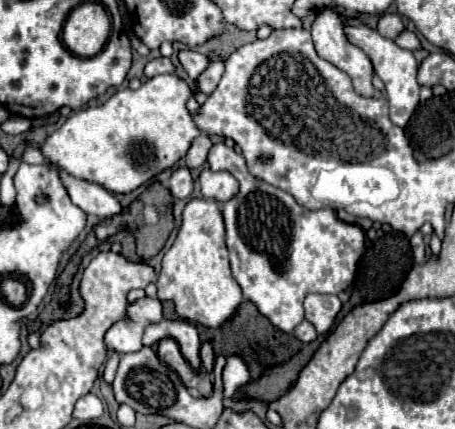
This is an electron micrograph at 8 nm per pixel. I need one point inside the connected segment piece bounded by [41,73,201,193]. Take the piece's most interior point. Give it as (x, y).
(95, 144)

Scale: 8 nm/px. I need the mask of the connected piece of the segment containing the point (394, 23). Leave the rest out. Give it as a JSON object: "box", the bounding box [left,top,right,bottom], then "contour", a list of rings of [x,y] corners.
{"box":[377,13,405,39],"contour":[[[385,13],[385,15],[381,15],[381,17],[379,17],[377,31],[379,31],[383,37],[393,39],[393,37],[397,37],[403,29],[405,29],[405,27],[403,27],[403,23],[401,23],[399,15],[395,15],[395,13]]]}

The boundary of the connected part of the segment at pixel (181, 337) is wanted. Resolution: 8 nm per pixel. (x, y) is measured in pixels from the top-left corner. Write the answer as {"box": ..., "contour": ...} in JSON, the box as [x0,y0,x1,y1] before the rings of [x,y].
{"box":[143,319,200,370],"contour":[[[177,319],[177,321],[161,321],[155,325],[149,325],[145,329],[143,335],[143,345],[157,345],[161,339],[175,339],[181,347],[181,353],[185,355],[185,359],[195,370],[195,345],[200,342],[198,330],[195,329],[193,323],[185,321],[185,319]]]}

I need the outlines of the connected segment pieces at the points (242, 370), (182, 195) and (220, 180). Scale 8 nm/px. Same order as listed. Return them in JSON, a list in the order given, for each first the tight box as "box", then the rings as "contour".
[{"box":[223,355,249,397],"contour":[[[229,355],[223,367],[225,397],[231,397],[247,381],[249,381],[249,369],[245,367],[245,359],[241,359],[241,355]]]},{"box":[169,167,193,199],"contour":[[[179,167],[173,171],[171,181],[169,181],[169,191],[177,199],[187,199],[193,191],[193,179],[187,167]]]},{"box":[199,169,237,203],"contour":[[[203,169],[199,175],[199,185],[201,185],[201,193],[207,199],[217,199],[219,203],[229,201],[235,193],[237,193],[237,181],[233,179],[231,173],[227,171],[211,171],[211,169]]]}]

